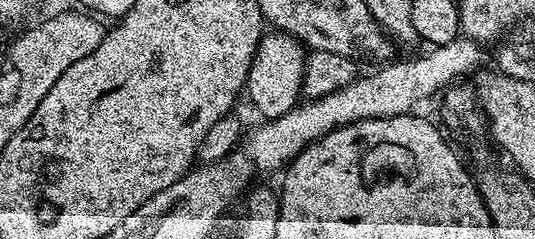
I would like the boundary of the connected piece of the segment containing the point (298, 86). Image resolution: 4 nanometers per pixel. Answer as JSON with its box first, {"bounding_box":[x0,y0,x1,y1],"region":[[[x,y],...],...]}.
{"bounding_box":[244,31,305,120],"region":[[[270,31],[261,36],[244,91],[263,120],[280,118],[296,107],[303,88],[305,56],[302,44],[287,33]]]}

